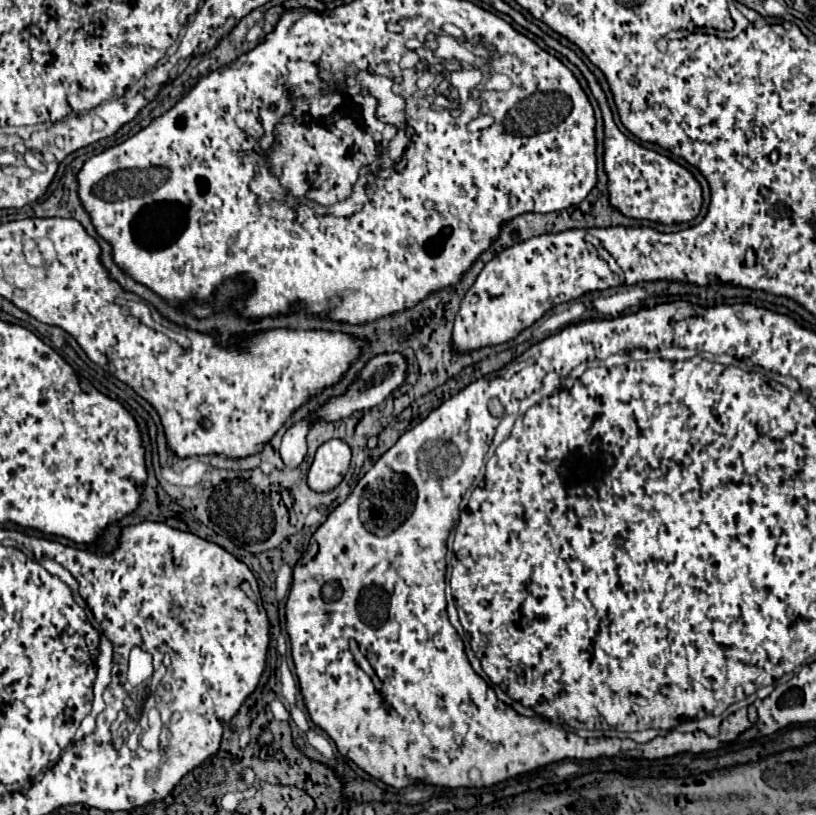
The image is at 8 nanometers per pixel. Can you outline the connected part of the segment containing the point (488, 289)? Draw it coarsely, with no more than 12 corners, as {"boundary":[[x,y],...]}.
{"boundary":[[542,234],[478,274],[460,352],[502,344],[550,306],[622,284],[586,240]]}

